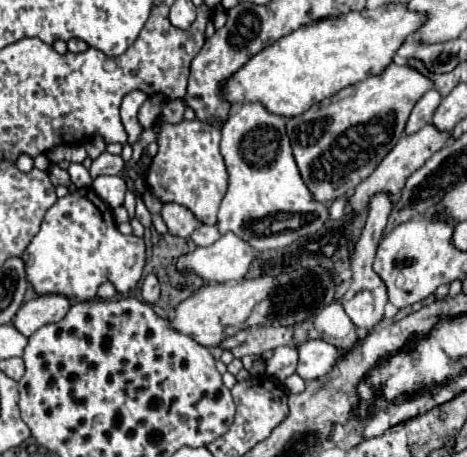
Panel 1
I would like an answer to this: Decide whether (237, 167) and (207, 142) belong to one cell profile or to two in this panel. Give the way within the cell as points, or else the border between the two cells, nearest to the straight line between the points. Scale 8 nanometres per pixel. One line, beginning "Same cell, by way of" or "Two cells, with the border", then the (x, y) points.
Two cells, with the border (217, 225), (217, 213), (220, 204), (222, 203), (224, 196), (226, 195), (228, 183), (228, 173), (219, 147), (221, 142), (221, 129)

